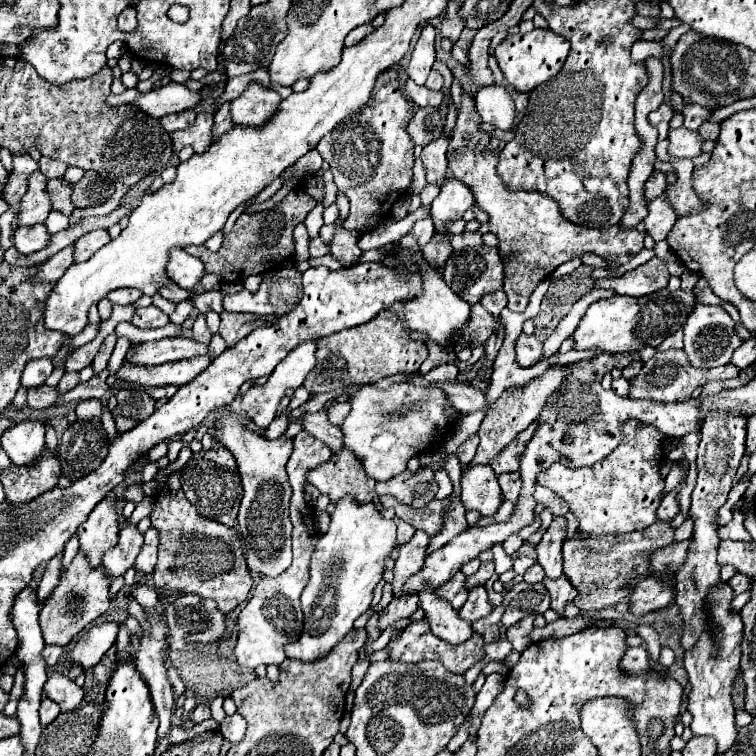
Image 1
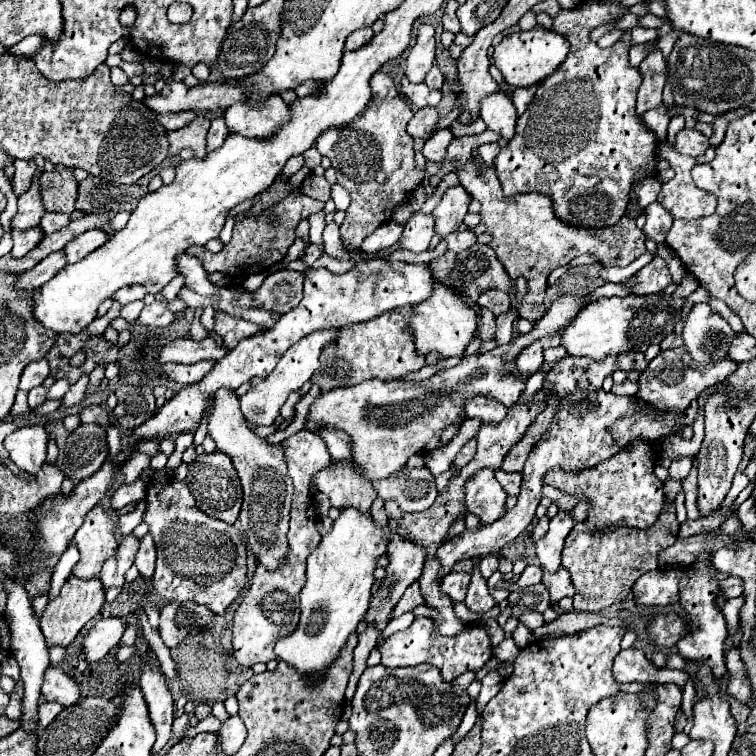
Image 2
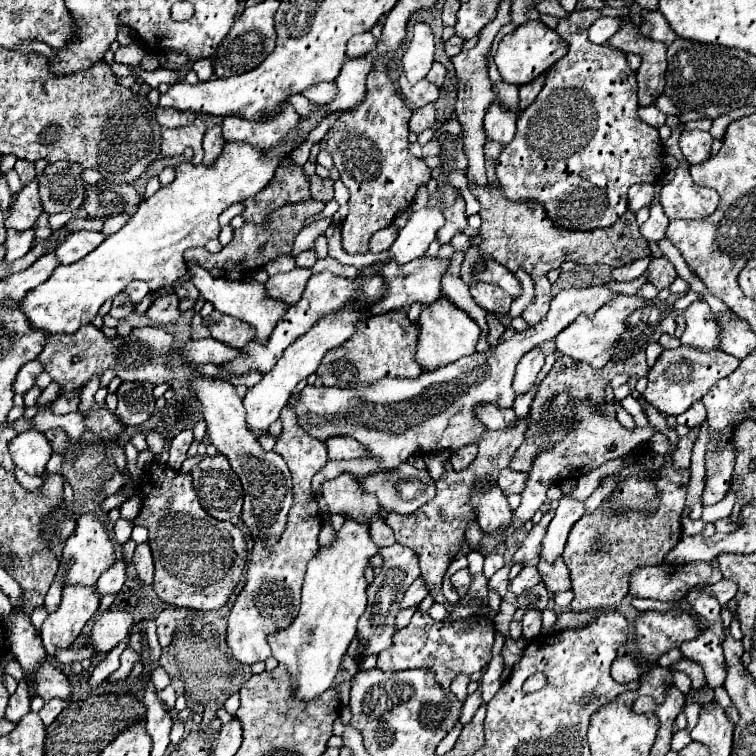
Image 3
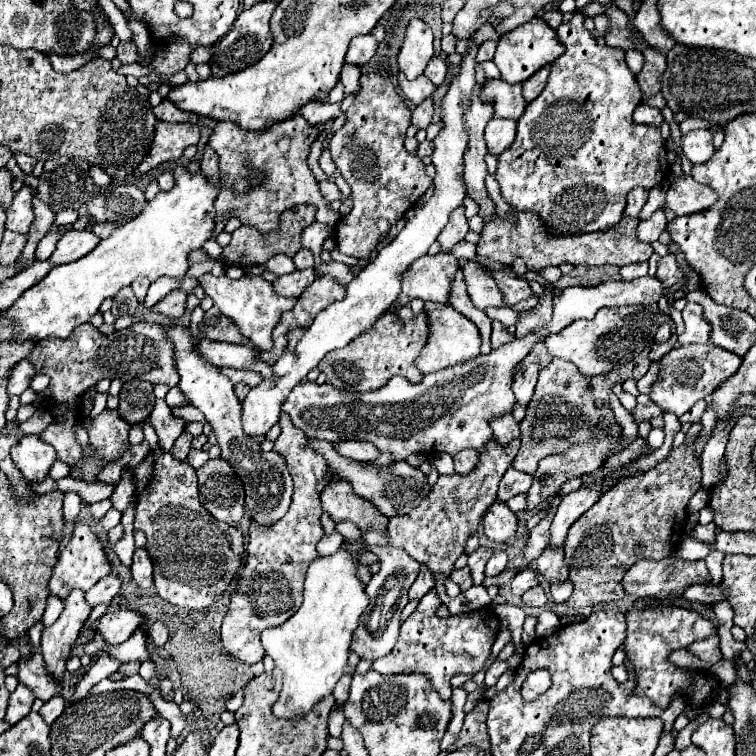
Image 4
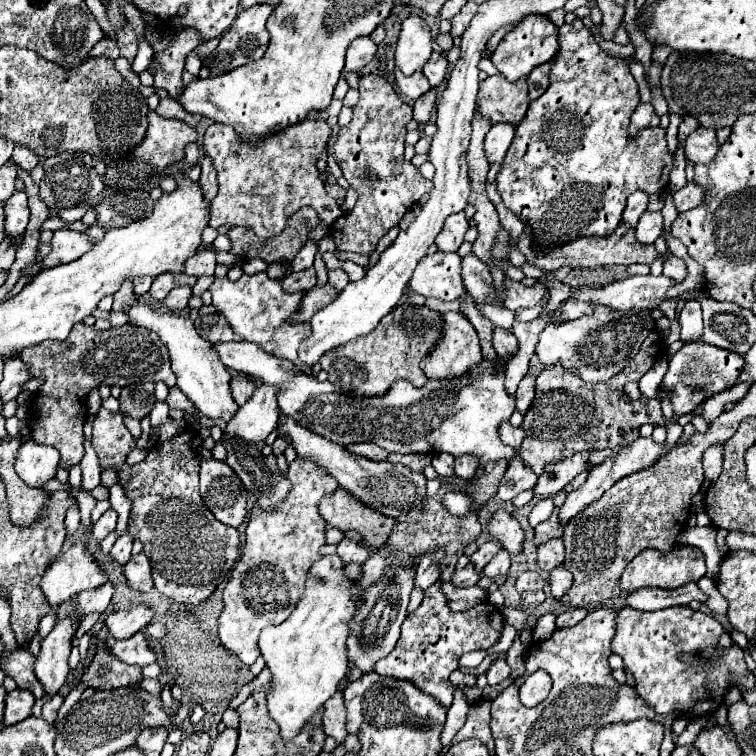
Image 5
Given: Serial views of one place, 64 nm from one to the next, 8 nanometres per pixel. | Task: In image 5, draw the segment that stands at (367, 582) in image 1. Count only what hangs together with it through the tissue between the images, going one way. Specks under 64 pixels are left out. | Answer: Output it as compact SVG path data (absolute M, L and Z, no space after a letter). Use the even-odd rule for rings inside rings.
M322 556L312 564L306 592L296 610L278 626L268 626L260 634L260 650L272 672L272 692L268 710L278 722L284 738L294 738L308 718L336 694L338 682L348 672L346 640L350 618L362 604L362 594L344 574L346 562L340 556Z

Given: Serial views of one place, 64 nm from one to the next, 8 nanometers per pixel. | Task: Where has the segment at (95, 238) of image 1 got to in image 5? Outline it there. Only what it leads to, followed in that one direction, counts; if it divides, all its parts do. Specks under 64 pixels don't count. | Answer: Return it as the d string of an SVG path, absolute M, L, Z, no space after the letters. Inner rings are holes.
M66 228L56 230L54 238L52 238L52 252L42 262L42 268L54 268L54 266L72 262L72 260L80 258L82 254L86 254L92 246L94 246L94 242L90 240L90 236L86 232L74 232L74 230L66 230Z

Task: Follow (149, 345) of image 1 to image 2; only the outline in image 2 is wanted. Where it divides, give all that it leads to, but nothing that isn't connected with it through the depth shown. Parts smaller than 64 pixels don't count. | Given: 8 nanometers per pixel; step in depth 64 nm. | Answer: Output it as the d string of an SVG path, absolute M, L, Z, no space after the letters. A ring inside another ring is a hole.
M178 338L168 340L158 348L156 360L160 364L164 362L178 362L178 364L194 364L200 360L220 360L228 350L218 348L212 338L206 338L202 342L196 342L192 338Z

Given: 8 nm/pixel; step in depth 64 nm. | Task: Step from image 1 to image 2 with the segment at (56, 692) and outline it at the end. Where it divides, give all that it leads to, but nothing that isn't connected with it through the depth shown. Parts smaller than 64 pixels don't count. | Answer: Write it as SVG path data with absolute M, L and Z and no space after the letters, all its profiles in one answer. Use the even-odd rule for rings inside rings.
M50 666L44 676L42 694L46 700L58 702L66 708L66 706L74 706L80 700L80 686L68 674L64 674L60 668Z

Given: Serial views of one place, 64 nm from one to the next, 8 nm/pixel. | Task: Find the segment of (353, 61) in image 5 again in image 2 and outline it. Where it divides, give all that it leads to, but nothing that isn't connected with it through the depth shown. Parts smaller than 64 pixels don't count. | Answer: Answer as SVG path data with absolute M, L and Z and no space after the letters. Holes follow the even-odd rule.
M360 28L360 30L354 30L348 40L346 40L346 50L354 50L354 48L360 48L364 44L368 44L368 40L372 40L374 32L372 28Z

